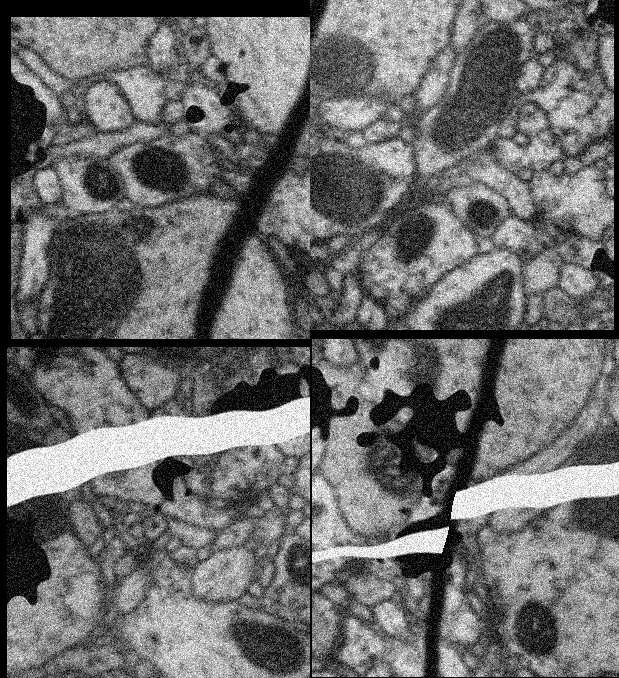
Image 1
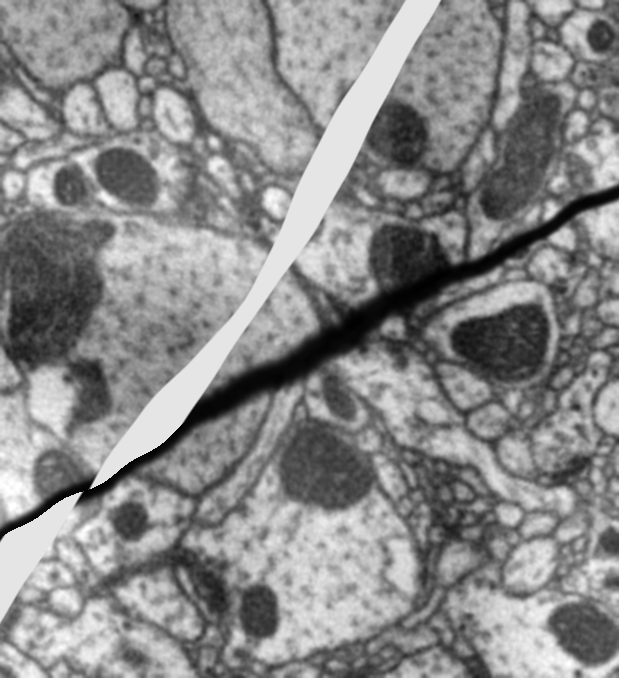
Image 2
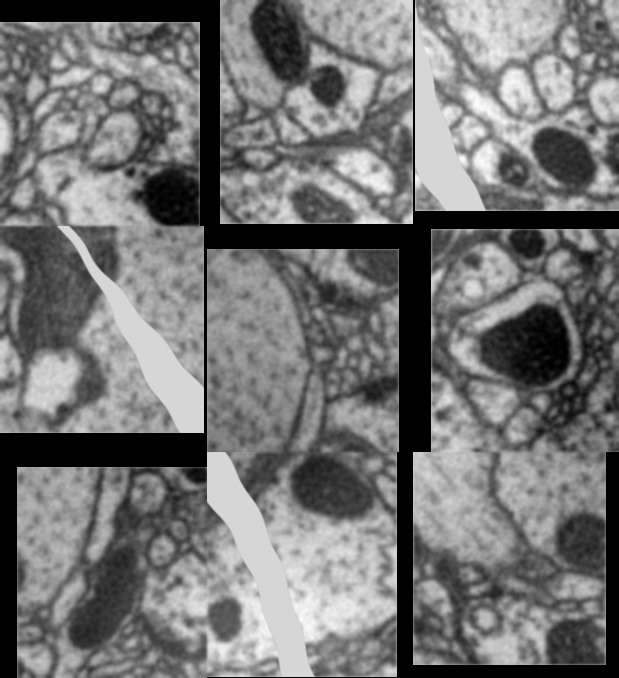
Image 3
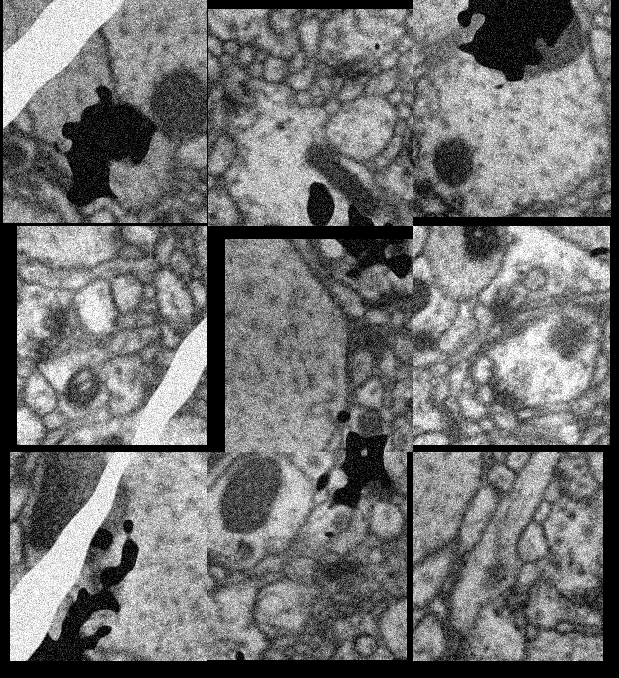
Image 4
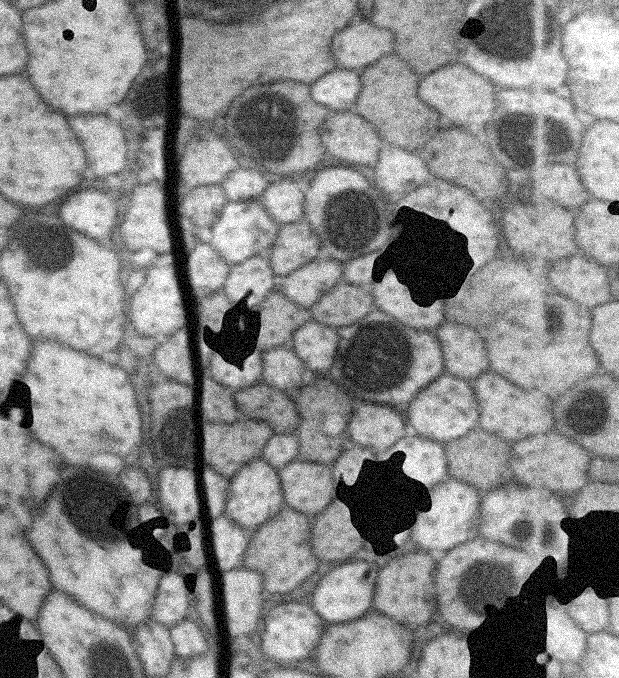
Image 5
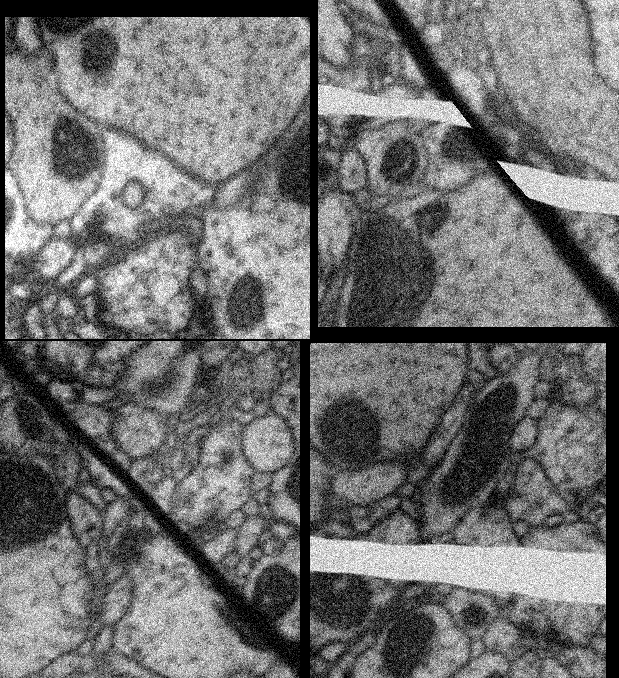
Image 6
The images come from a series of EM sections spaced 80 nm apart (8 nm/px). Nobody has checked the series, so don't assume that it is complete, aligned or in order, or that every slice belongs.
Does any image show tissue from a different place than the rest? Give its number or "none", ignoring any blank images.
5

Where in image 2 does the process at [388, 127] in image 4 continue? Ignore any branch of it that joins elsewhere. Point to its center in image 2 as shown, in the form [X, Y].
[531, 565]

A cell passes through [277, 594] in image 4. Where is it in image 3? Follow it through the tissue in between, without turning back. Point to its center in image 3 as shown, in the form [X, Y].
[496, 402]

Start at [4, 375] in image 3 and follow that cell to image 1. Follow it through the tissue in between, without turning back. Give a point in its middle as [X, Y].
[338, 346]

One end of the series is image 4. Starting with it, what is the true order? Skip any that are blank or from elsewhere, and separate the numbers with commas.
4, 6, 1, 2, 3

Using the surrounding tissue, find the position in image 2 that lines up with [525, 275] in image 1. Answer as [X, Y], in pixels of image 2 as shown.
[559, 304]

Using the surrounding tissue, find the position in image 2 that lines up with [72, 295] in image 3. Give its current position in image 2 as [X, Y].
[64, 312]

